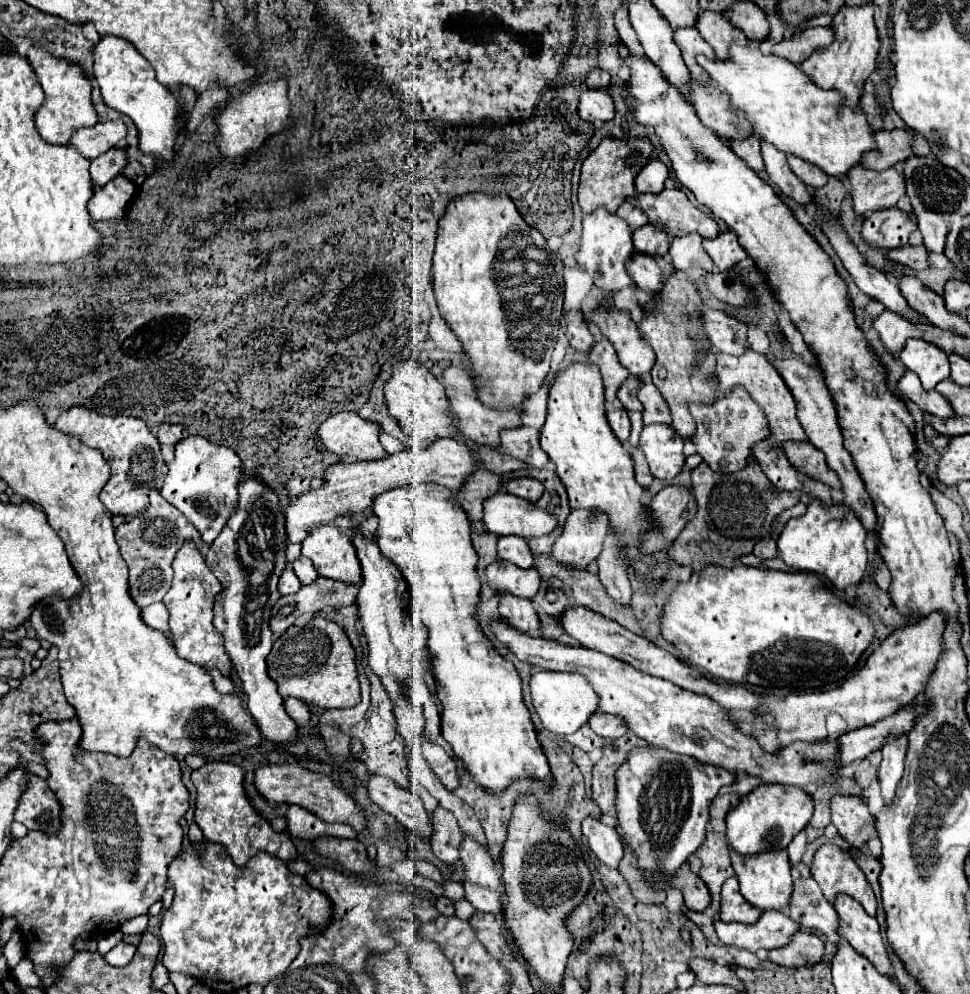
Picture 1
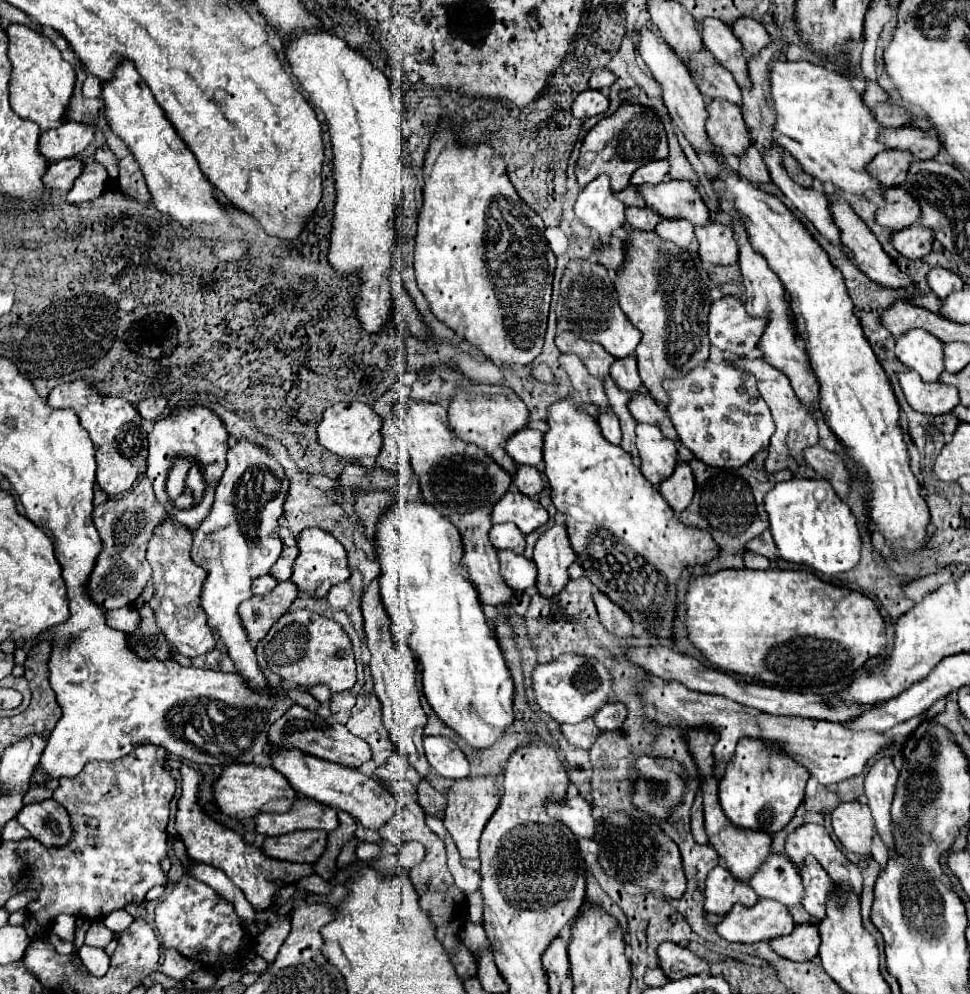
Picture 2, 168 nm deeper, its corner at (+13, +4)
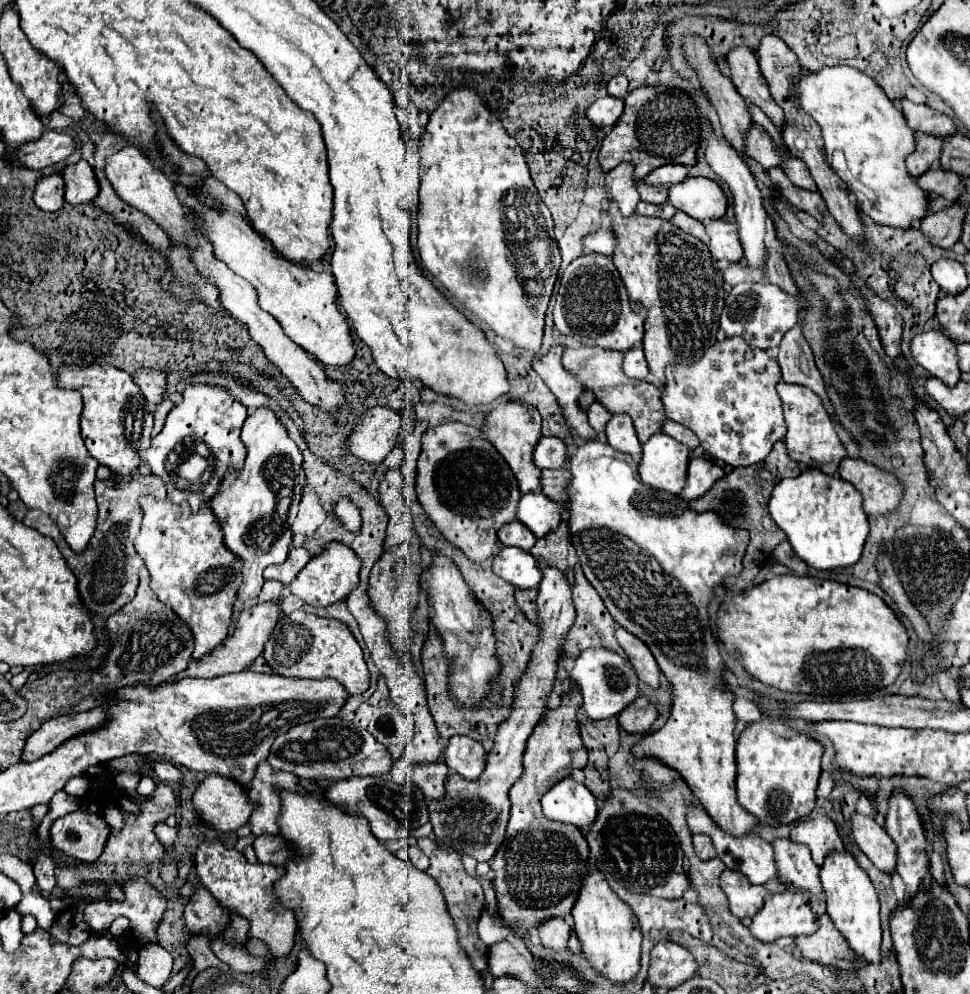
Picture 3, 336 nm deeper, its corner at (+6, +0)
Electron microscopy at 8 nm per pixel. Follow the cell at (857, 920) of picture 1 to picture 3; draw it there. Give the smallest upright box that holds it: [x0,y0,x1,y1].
[773,837,823,901]

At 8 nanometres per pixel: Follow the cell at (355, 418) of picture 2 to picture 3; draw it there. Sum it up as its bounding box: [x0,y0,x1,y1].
[349,407,401,463]

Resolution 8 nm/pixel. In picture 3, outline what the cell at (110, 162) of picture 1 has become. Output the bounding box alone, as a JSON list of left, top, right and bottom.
[33,173,63,211]

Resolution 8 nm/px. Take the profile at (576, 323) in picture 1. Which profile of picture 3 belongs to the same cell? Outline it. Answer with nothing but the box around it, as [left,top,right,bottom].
[563,347,665,443]

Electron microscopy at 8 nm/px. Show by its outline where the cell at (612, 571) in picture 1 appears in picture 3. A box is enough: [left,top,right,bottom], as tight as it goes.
[615,627,661,689]

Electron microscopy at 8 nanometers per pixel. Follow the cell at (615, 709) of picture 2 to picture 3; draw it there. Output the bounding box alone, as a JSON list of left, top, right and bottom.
[619,697,659,733]

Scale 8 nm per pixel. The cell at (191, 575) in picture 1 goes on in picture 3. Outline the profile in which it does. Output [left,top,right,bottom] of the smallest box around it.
[135,495,241,659]

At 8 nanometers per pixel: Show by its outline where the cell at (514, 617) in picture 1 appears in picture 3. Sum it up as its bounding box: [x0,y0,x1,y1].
[417,423,521,563]

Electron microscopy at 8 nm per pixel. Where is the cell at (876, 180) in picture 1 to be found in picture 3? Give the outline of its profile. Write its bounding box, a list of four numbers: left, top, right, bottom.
[907,135,941,177]

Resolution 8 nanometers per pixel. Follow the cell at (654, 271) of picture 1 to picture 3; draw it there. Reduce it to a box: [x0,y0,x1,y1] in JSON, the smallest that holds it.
[583,229,615,257]

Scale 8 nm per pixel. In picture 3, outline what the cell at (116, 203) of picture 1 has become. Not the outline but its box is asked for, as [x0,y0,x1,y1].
[57,161,99,205]

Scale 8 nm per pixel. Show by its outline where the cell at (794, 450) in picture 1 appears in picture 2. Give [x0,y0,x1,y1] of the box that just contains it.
[804,445,850,499]

